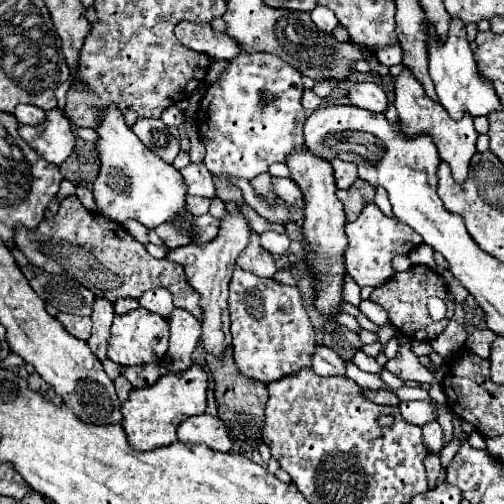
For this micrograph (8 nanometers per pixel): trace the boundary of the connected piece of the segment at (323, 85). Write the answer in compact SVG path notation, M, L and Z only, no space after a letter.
M320 79L320 81L314 85L314 93L318 93L318 97L326 99L326 97L330 95L330 91L336 89L336 87L338 87L336 81L332 81L332 79Z

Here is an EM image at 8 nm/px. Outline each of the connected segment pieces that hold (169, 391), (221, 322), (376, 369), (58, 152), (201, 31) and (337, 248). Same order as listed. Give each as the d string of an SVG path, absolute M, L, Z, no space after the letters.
M192 365L186 373L170 373L164 375L158 383L144 389L132 389L130 397L122 403L122 427L126 431L128 443L132 449L150 451L156 447L164 447L174 443L178 425L192 417L202 415L206 409L206 389L208 389L208 375L202 367Z
M228 203L228 209L230 209L230 217L226 217L222 221L220 233L214 241L210 241L208 245L200 245L200 249L198 249L198 245L190 243L186 247L176 249L172 255L168 255L176 263L184 265L188 283L200 293L200 305L204 309L204 321L202 321L204 349L216 357L220 357L224 353L224 349L232 343L230 315L228 315L228 283L230 283L232 271L236 267L236 259L248 245L248 237L250 237L248 221L238 213L238 207L234 203Z
M356 351L356 355L354 355L354 363L362 369L362 371L370 371L370 373L380 373L382 371L382 367L376 363L376 359L374 357L370 357L370 355L366 355L364 351Z
M58 109L48 111L46 119L40 125L18 123L18 129L20 137L50 163L60 165L74 151L74 133L70 119L66 119L66 115Z
M184 21L176 25L174 35L184 47L200 53L208 53L208 57L212 57L214 61L232 59L242 53L242 45L234 37L226 33L214 33L210 25L196 25Z
M306 147L296 149L288 155L286 165L290 167L290 177L300 185L306 201L304 209L304 241L308 243L306 255L308 265L312 265L312 273L318 275L318 295L316 295L316 309L322 313L336 315L338 303L342 301L342 281L346 275L342 253L348 245L348 237L344 233L346 217L344 209L336 197L336 185L334 185L334 173L330 161L324 161L316 157L314 153L308 153Z

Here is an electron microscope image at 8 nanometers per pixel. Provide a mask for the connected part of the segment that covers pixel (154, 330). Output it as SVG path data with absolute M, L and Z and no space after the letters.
M142 307L132 309L124 317L114 317L114 323L110 329L112 337L110 337L110 345L108 345L108 357L124 367L162 361L168 351L168 335L170 335L168 329L170 329L168 319L164 319L156 313L150 313Z

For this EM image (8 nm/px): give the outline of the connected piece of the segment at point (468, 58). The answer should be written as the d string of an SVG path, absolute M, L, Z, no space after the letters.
M450 21L450 31L446 39L440 39L436 31L430 31L430 43L428 43L428 53L430 53L430 77L436 85L438 101L448 109L448 113L454 119L460 119L464 113L470 113L472 117L476 115L488 115L494 109L500 109L500 101L492 89L492 85L482 79L476 71L474 55L468 43L468 37L464 33L466 25L464 21Z

